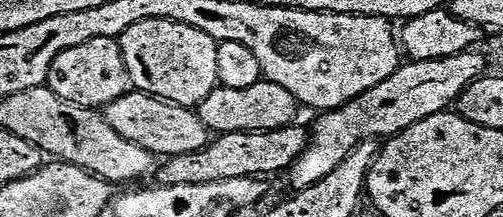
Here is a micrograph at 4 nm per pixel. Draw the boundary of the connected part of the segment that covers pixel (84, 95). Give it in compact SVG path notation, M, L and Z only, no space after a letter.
M93 38L60 52L50 65L48 89L77 106L104 108L109 102L116 101L128 90L126 65L119 39Z

